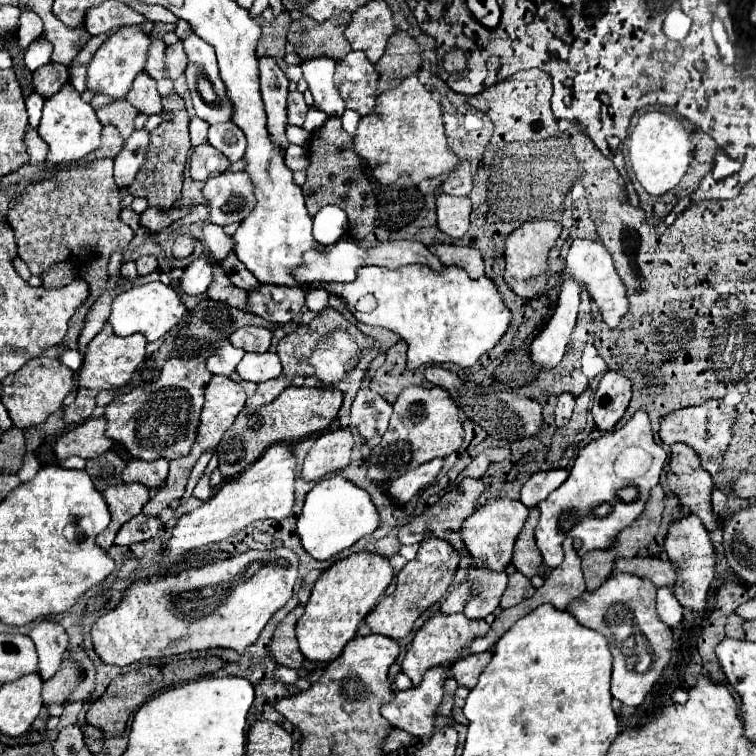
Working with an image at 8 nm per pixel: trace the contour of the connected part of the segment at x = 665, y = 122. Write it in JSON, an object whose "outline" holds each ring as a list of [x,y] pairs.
{"outline":[[[647,112],[639,118],[639,124],[631,132],[629,160],[637,180],[651,196],[661,196],[673,190],[685,176],[691,164],[691,136],[681,118],[673,118],[663,112]]]}

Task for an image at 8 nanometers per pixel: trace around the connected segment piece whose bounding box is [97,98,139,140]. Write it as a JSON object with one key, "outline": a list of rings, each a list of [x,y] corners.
{"outline":[[[123,98],[123,100],[115,100],[115,102],[111,102],[111,104],[107,104],[107,106],[103,106],[103,108],[99,108],[97,110],[97,118],[99,118],[99,122],[102,125],[113,125],[117,130],[119,130],[119,134],[121,134],[121,138],[129,138],[131,136],[131,132],[135,130],[133,128],[133,120],[135,120],[135,116],[137,116],[139,112]]]}

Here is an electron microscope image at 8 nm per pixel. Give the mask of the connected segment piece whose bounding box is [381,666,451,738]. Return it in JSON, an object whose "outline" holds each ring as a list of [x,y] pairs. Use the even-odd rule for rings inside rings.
{"outline":[[[435,666],[431,668],[423,682],[417,686],[417,688],[411,688],[411,690],[403,690],[403,692],[395,692],[395,698],[385,704],[381,708],[381,714],[395,726],[395,728],[401,728],[401,730],[407,730],[409,734],[421,738],[421,736],[431,736],[433,732],[433,724],[435,724],[435,716],[437,716],[437,708],[443,700],[443,686],[445,686],[445,680],[449,678],[449,668],[447,666]]]}

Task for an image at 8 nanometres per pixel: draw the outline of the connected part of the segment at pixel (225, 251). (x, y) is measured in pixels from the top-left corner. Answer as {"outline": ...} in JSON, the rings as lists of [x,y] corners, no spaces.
{"outline":[[[211,222],[205,224],[205,228],[203,228],[203,242],[209,248],[209,254],[213,258],[219,258],[219,260],[227,258],[235,250],[233,236],[225,234],[223,226],[217,226],[217,224],[211,224]]]}

